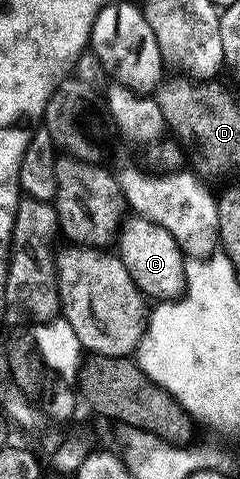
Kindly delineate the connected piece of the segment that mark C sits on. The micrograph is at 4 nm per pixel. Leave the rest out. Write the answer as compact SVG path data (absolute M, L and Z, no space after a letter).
M139 217L129 218L118 236L118 254L140 292L149 300L178 300L185 294L186 256L174 237L157 223Z

